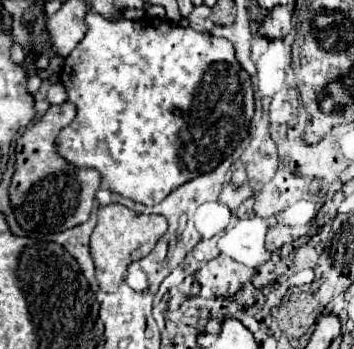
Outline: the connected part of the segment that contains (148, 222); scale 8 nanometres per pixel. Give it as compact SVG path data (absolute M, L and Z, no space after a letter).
M109 204L99 208L99 220L91 234L91 256L95 260L95 274L103 292L115 292L125 280L127 266L145 258L167 230L167 220L159 214L135 214L123 204Z

